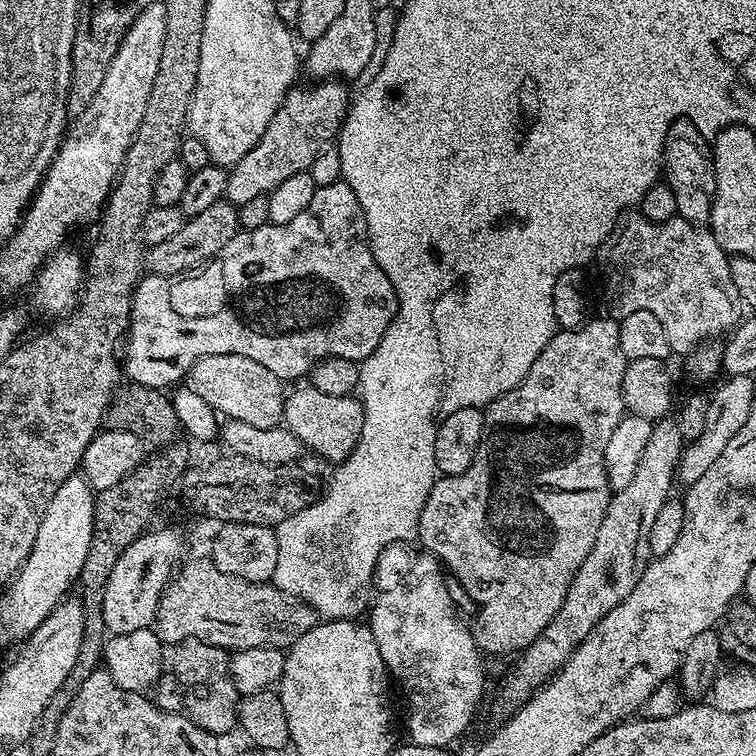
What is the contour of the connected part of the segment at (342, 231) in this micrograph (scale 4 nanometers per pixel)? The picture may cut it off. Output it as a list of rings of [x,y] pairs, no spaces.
[[[341,178],[335,180],[330,186],[317,188],[314,198],[310,198],[310,206],[306,206],[306,210],[302,210],[302,214],[290,218],[290,222],[285,224],[269,222],[257,228],[239,230],[230,239],[230,242],[227,242],[226,246],[217,252],[215,257],[193,271],[178,276],[145,275],[136,285],[136,293],[132,295],[132,316],[128,319],[126,333],[128,353],[125,356],[123,353],[122,356],[122,372],[133,384],[168,390],[179,385],[183,381],[180,379],[183,376],[185,379],[191,373],[192,367],[210,354],[242,354],[246,358],[254,358],[254,362],[258,362],[261,366],[266,366],[266,370],[270,370],[270,374],[274,374],[279,380],[300,382],[311,373],[320,361],[326,358],[341,356],[347,360],[359,362],[365,360],[370,354],[374,354],[378,342],[382,342],[382,334],[386,334],[386,330],[396,314],[396,291],[390,278],[386,278],[382,266],[378,266],[372,253],[366,230],[366,214],[358,202],[354,190],[350,190],[348,183]]]

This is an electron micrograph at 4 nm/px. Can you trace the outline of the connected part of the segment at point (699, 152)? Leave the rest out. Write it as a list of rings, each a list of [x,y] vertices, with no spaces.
[[[691,119],[675,120],[670,130],[666,130],[662,176],[670,190],[674,190],[677,217],[692,224],[707,225],[712,213],[712,196],[716,192],[712,145],[709,137],[702,135]]]

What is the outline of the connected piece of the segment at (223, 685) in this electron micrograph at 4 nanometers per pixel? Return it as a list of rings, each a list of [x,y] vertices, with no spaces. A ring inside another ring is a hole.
[[[184,640],[175,645],[176,665],[174,671],[182,682],[184,707],[189,720],[213,736],[223,737],[223,732],[235,729],[238,724],[238,709],[242,699],[230,674],[230,656],[227,651],[201,640]]]

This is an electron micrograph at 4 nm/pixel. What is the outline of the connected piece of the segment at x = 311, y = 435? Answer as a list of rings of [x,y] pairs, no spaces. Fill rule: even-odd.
[[[302,384],[285,395],[283,425],[299,438],[303,447],[334,462],[343,463],[357,446],[365,425],[363,401],[355,395],[327,396],[311,384]]]

